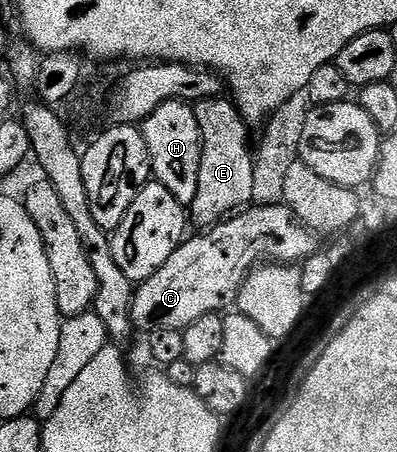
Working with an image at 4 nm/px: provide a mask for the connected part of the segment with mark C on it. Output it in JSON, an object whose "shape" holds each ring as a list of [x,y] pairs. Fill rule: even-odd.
{"shape":[[[285,203],[251,204],[219,221],[217,225],[209,226],[208,231],[199,233],[202,233],[199,237],[191,236],[183,240],[182,245],[172,251],[172,255],[168,255],[168,263],[164,263],[160,271],[156,271],[135,288],[132,303],[132,323],[135,330],[143,329],[143,334],[148,335],[153,329],[187,329],[204,315],[229,310],[237,302],[246,274],[263,259],[270,258],[278,263],[301,263],[320,249],[320,245],[314,242],[315,234],[294,216],[294,212]]]}

